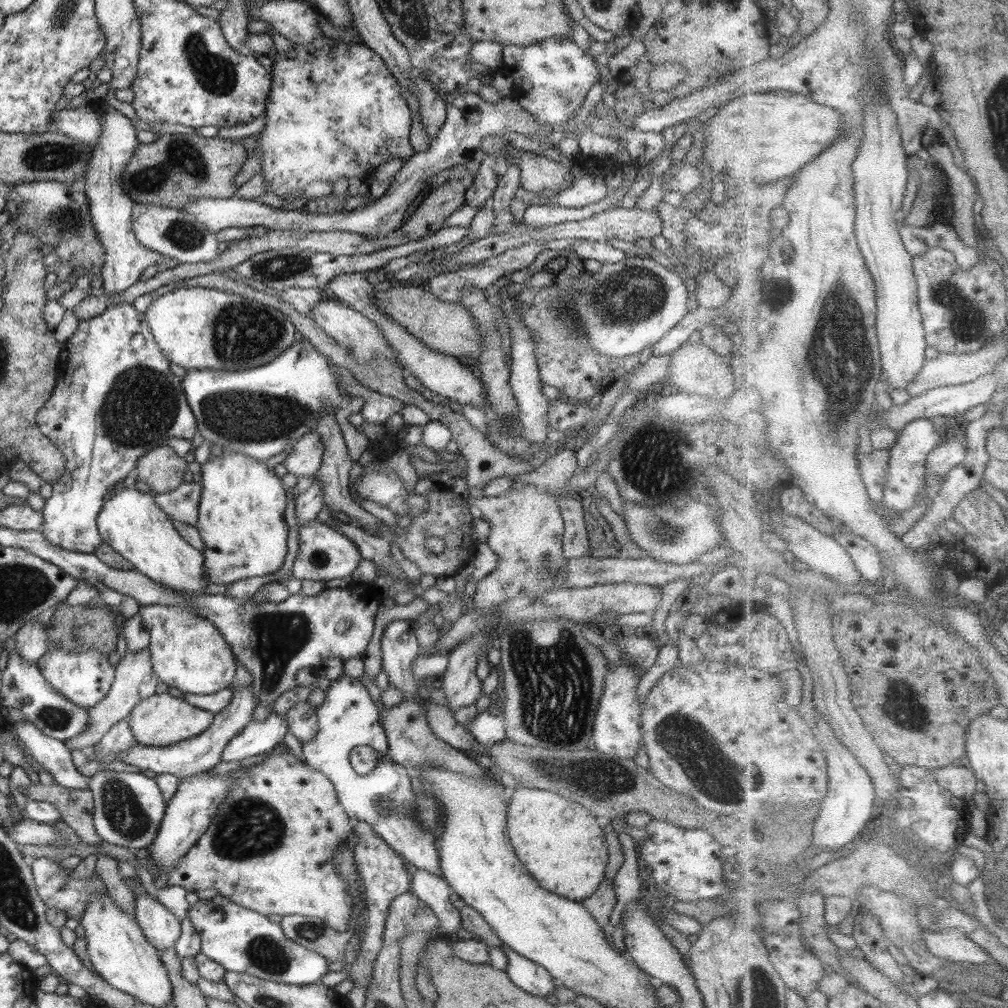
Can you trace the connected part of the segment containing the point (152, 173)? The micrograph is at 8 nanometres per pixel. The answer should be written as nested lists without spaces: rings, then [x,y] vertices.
[[[196,133],[161,134],[150,144],[138,144],[120,176],[122,191],[134,202],[180,209],[198,198],[234,197],[234,177],[248,159],[239,141],[204,138]]]

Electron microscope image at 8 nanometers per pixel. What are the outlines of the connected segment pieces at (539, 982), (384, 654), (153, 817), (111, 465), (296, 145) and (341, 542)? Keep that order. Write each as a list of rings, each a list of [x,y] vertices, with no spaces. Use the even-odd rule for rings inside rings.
[[[502,943],[501,948],[508,958],[505,971],[516,986],[534,996],[544,998],[554,992],[557,983],[546,968],[520,956],[506,943]]]
[[[411,620],[386,624],[382,634],[381,660],[389,682],[402,690],[403,701],[418,700],[418,690],[425,682],[412,675],[412,662],[419,655],[419,643]]]
[[[121,767],[104,769],[89,778],[94,797],[93,825],[104,841],[132,850],[147,847],[156,836],[167,801],[155,779],[141,772],[123,772]]]
[[[116,301],[100,316],[80,322],[63,345],[59,358],[56,386],[52,396],[35,416],[35,423],[66,457],[64,474],[52,483],[52,495],[42,509],[43,537],[64,550],[92,554],[103,543],[97,518],[104,504],[104,494],[126,478],[145,452],[167,444],[169,438],[192,440],[198,428],[181,385],[181,377],[170,368],[170,360],[158,348],[153,334],[140,313],[128,301]]]
[[[320,35],[307,43],[293,43],[293,50],[289,53],[278,53],[276,50],[276,54],[271,57],[273,59],[273,66],[269,73],[272,75],[272,82],[265,100],[265,110],[263,112],[266,115],[266,120],[264,122],[264,130],[259,133],[260,140],[257,140],[256,151],[260,152],[260,166],[262,166],[261,170],[264,172],[262,177],[264,177],[266,183],[270,183],[272,195],[281,196],[284,199],[290,193],[304,191],[306,185],[314,181],[326,182],[334,186],[342,177],[347,178],[348,181],[351,178],[358,178],[358,180],[369,185],[375,170],[388,157],[408,160],[415,154],[409,140],[413,118],[412,110],[408,108],[404,96],[400,93],[400,84],[398,84],[395,76],[388,70],[382,57],[370,50],[366,45],[350,44],[349,42],[343,42],[341,39]]]
[[[317,519],[300,524],[298,534],[299,553],[292,568],[291,576],[300,580],[329,581],[351,575],[361,559],[357,546],[328,523]]]

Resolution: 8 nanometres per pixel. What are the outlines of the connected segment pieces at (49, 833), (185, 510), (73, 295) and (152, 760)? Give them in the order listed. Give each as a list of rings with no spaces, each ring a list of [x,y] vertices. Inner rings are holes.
[[[30,819],[18,821],[8,831],[10,838],[18,844],[34,844],[34,846],[48,846],[53,844],[59,836],[54,825],[39,823]]]
[[[195,481],[180,484],[167,493],[154,494],[158,506],[172,519],[197,525],[202,485]]]
[[[39,181],[20,186],[7,186],[2,188],[6,196],[4,212],[10,214],[15,220],[18,231],[31,230],[44,247],[54,247],[58,255],[55,266],[70,263],[73,270],[80,270],[84,274],[77,274],[77,280],[72,282],[70,290],[66,290],[57,301],[68,310],[76,308],[80,301],[91,296],[92,278],[101,276],[102,267],[106,263],[104,246],[97,236],[92,224],[89,200],[77,184],[68,185],[57,181]]]
[[[239,685],[232,687],[232,689],[233,697],[228,706],[215,714],[212,725],[199,736],[164,747],[132,744],[132,747],[128,747],[128,750],[119,754],[119,760],[124,764],[132,764],[141,770],[152,770],[158,775],[171,774],[180,779],[186,776],[196,776],[203,771],[213,769],[221,761],[221,754],[230,740],[253,719],[254,708],[259,704],[256,695],[252,692],[251,685]]]

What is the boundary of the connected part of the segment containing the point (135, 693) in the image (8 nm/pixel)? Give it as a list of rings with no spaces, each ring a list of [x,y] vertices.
[[[126,651],[126,656],[118,662],[115,670],[115,679],[111,684],[109,694],[107,694],[98,704],[95,704],[92,708],[87,709],[89,716],[88,728],[76,736],[76,738],[70,738],[66,740],[66,748],[72,752],[77,748],[83,751],[87,751],[100,743],[100,739],[104,737],[104,734],[108,733],[112,726],[118,724],[118,721],[128,718],[132,712],[134,706],[136,706],[141,700],[151,697],[156,693],[156,684],[159,683],[157,675],[152,670],[152,656],[150,652],[129,652]]]

